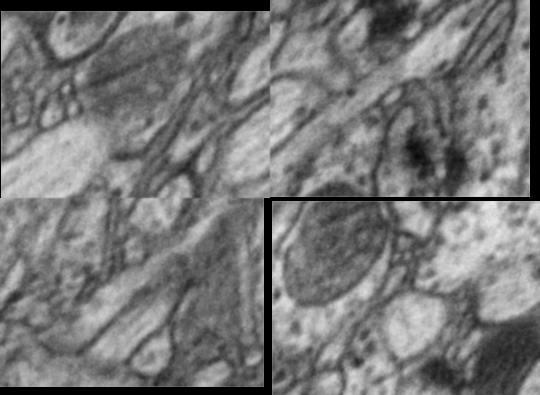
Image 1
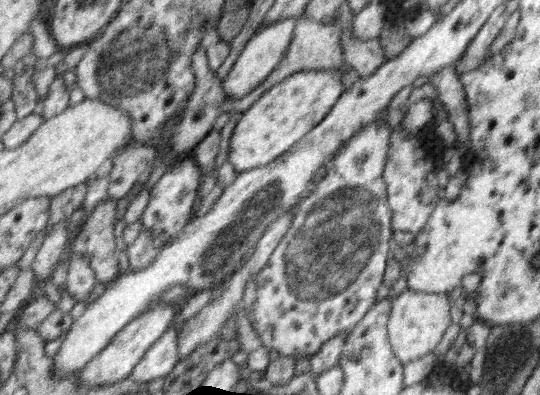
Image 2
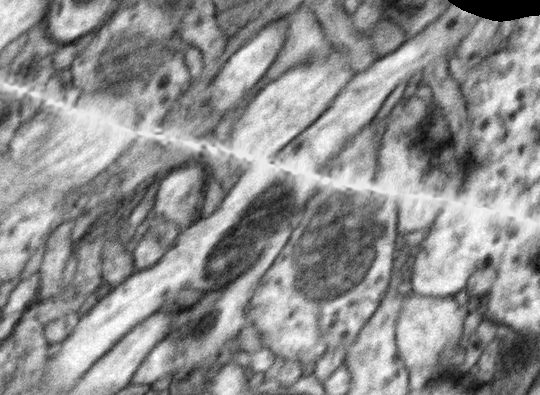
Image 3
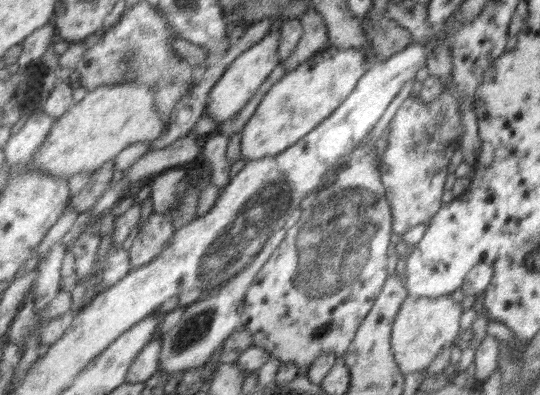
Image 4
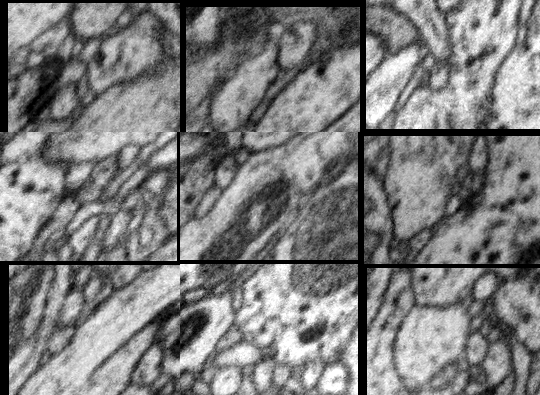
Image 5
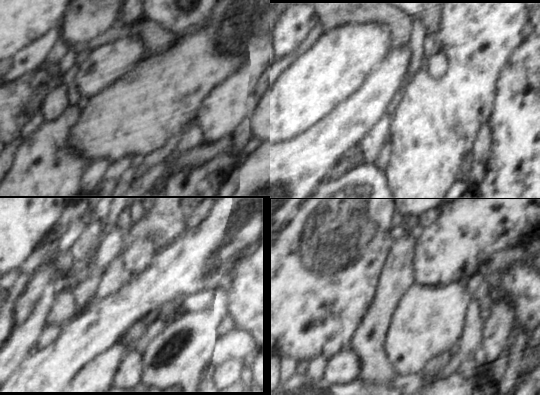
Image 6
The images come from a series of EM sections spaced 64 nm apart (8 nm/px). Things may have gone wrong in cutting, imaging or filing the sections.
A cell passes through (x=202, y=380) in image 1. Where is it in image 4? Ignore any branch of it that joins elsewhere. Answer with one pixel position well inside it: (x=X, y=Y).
(x=226, y=385)

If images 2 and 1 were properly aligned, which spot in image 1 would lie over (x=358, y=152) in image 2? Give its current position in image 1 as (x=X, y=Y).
(x=347, y=149)

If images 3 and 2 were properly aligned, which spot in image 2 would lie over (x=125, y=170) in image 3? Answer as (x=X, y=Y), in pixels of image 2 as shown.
(x=120, y=169)

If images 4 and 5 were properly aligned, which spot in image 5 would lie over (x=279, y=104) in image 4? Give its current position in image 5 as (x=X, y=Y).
(x=284, y=110)

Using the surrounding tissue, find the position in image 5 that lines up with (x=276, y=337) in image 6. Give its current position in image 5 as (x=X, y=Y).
(x=271, y=345)

